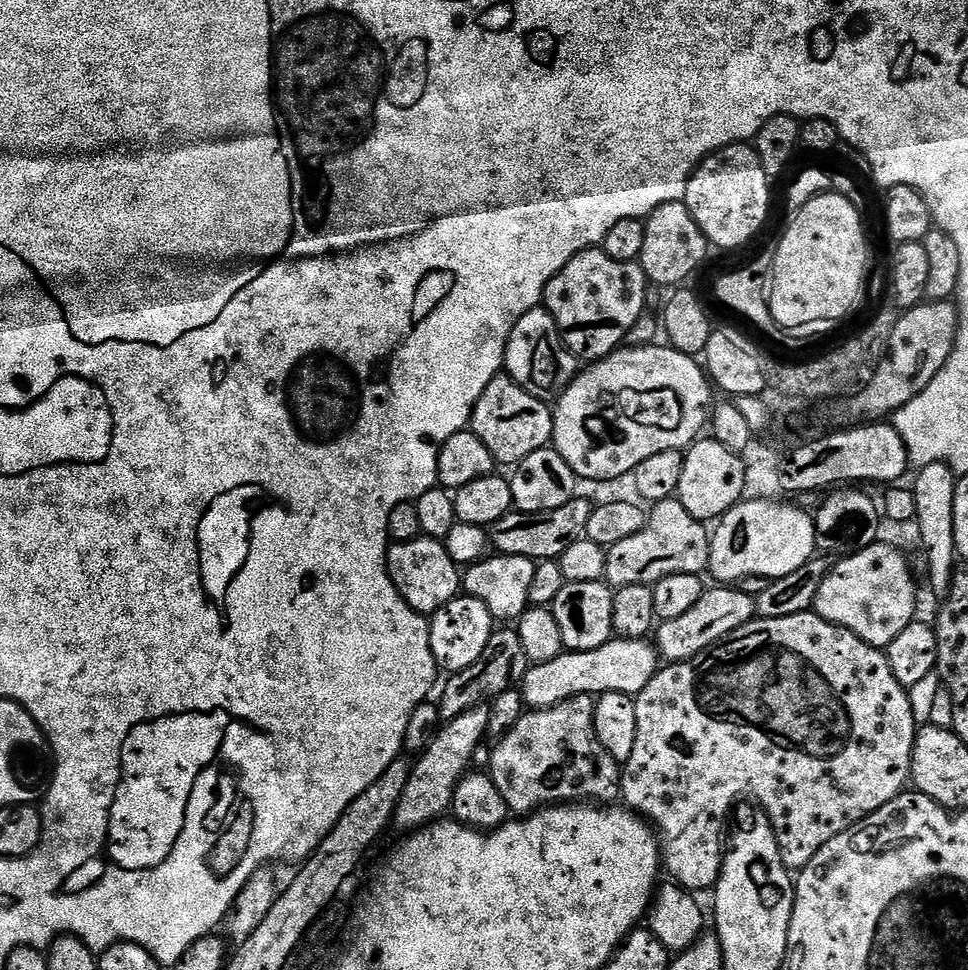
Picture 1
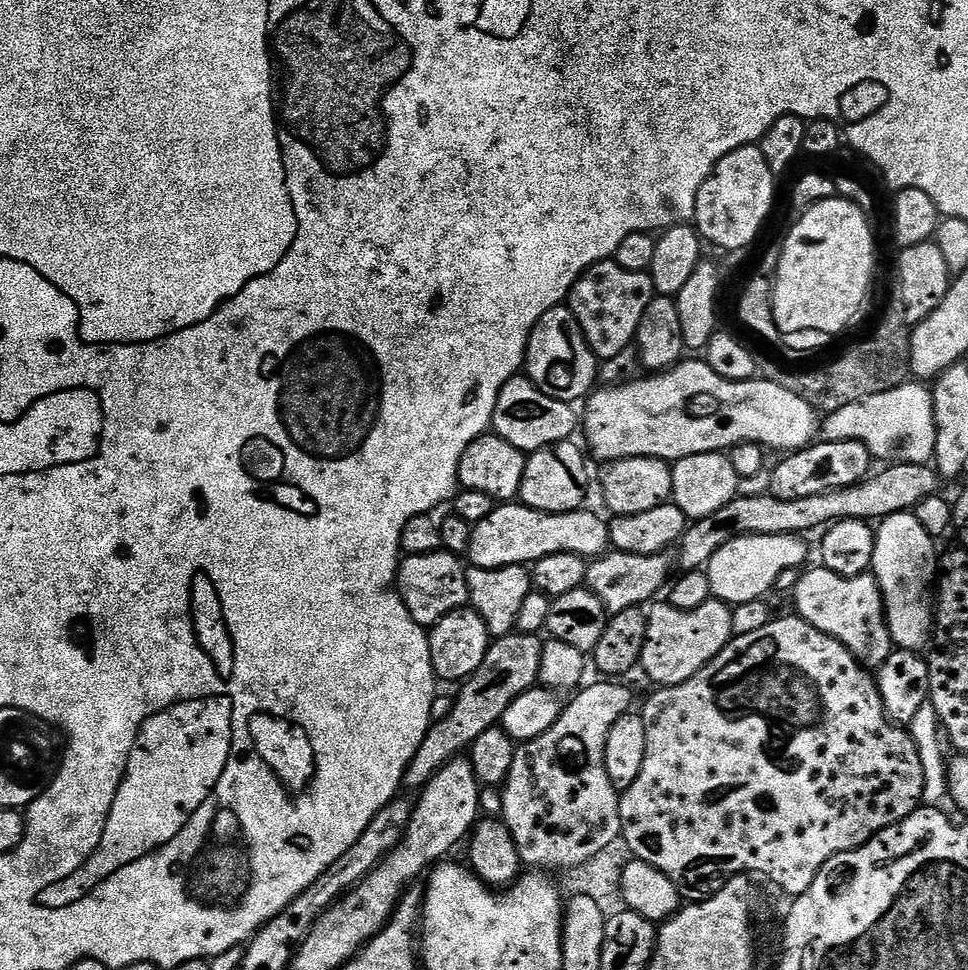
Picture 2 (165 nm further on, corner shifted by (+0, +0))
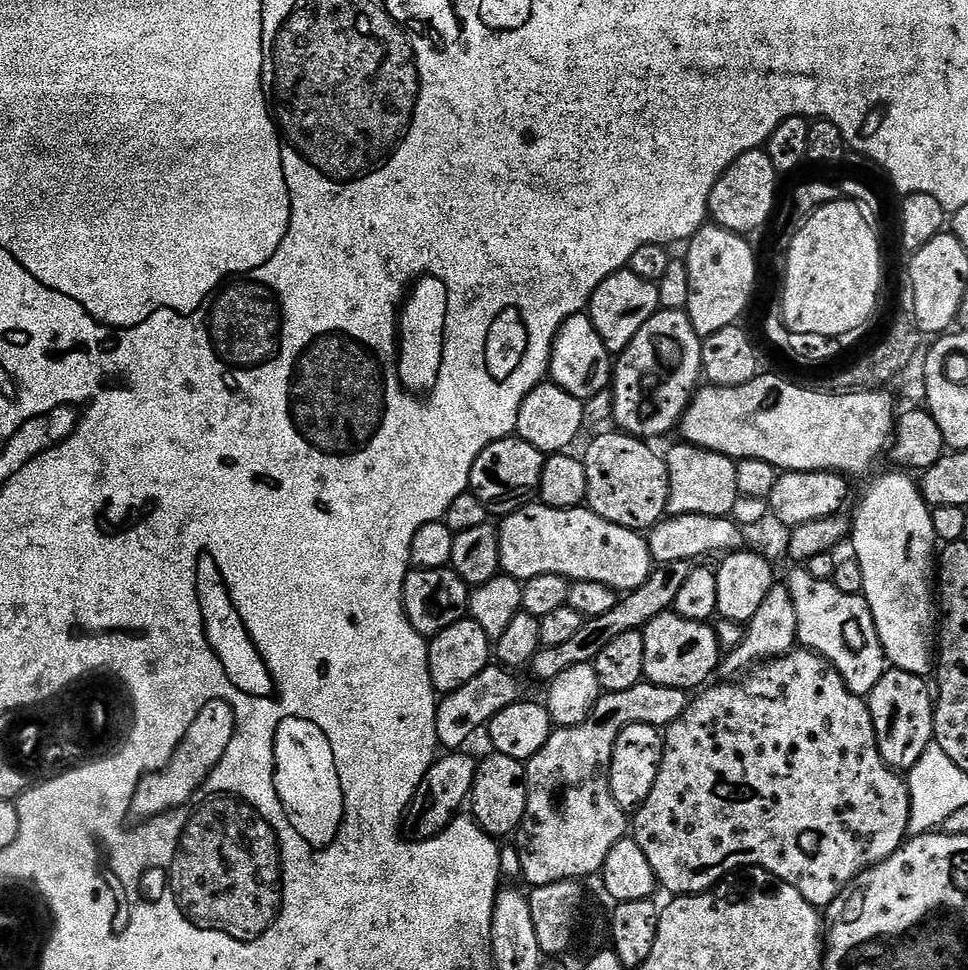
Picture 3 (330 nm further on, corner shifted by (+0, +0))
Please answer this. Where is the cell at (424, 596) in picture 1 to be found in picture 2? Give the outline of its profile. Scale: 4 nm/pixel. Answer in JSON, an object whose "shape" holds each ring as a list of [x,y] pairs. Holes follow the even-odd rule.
{"shape":[[[441,550],[430,554],[404,556],[396,573],[396,587],[414,622],[425,626],[436,624],[446,618],[446,614],[458,612],[469,603],[468,568],[455,552]]]}

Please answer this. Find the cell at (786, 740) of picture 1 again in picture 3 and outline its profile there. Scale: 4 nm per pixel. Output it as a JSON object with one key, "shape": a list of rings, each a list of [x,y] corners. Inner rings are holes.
{"shape":[[[793,650],[771,659],[735,682],[716,683],[705,687],[699,693],[701,696],[697,700],[695,697],[689,703],[688,709],[663,729],[664,753],[658,776],[654,778],[654,788],[650,790],[646,802],[642,802],[639,808],[635,809],[634,819],[630,824],[631,839],[636,840],[638,846],[642,846],[642,854],[646,854],[646,862],[650,862],[659,887],[672,892],[668,894],[691,896],[707,892],[715,889],[725,877],[737,870],[761,868],[774,874],[782,882],[794,886],[794,890],[798,890],[798,894],[802,894],[802,898],[806,898],[806,902],[810,902],[817,910],[827,909],[828,905],[834,902],[834,898],[838,898],[841,888],[846,887],[867,868],[873,868],[878,862],[890,858],[890,854],[897,852],[909,835],[911,802],[908,785],[901,773],[885,764],[878,750],[868,701],[848,689],[842,674],[834,670],[829,660],[822,658],[817,652],[807,650]]]}

